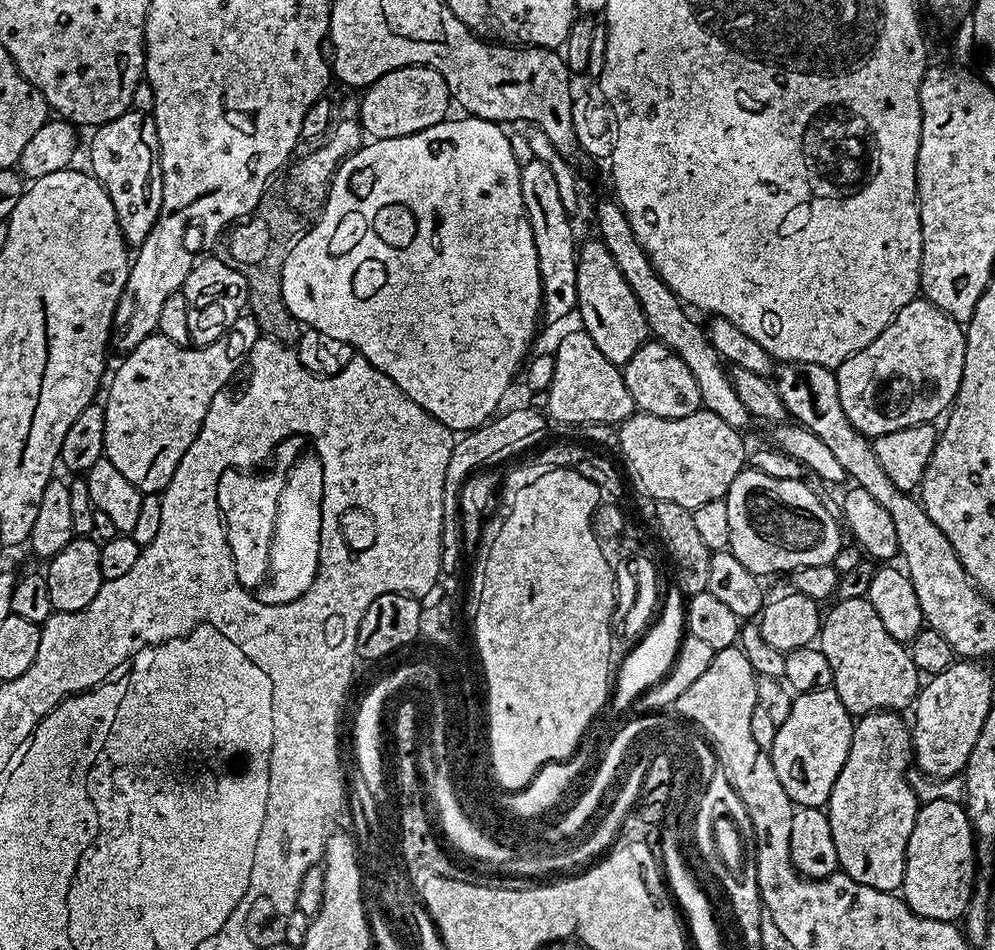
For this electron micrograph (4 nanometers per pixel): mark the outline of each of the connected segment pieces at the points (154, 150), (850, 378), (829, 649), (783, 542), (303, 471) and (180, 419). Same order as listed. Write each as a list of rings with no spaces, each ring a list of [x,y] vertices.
[[[133,110],[99,125],[88,148],[90,171],[96,181],[108,191],[118,214],[118,226],[129,246],[146,242],[162,206],[162,170],[158,130],[152,115]]]
[[[917,298],[911,300],[906,306],[902,306],[902,310],[898,310],[896,317],[886,326],[886,330],[882,330],[882,334],[878,334],[878,338],[874,338],[874,342],[870,342],[870,346],[858,350],[850,358],[846,358],[834,370],[838,382],[838,398],[842,401],[842,410],[846,410],[846,418],[850,418],[850,426],[854,426],[854,430],[862,433],[863,436],[875,438],[882,434],[890,434],[894,430],[902,430],[919,424],[931,424],[937,419],[935,416],[941,415],[940,417],[943,417],[955,404],[956,396],[960,393],[960,383],[966,362],[964,333],[965,329],[962,327],[961,321],[950,318],[945,312],[938,310],[938,306],[934,306],[929,300]]]
[[[867,598],[837,599],[835,603],[823,617],[818,647],[830,662],[832,687],[842,698],[842,706],[854,718],[869,712],[904,710],[900,708],[907,704],[909,707],[922,687],[922,676],[916,671],[911,651],[901,641],[890,638]]]
[[[745,467],[730,482],[726,511],[730,514],[728,548],[756,576],[767,578],[775,572],[791,574],[797,568],[833,563],[842,545],[842,528],[828,508],[804,485],[803,479],[779,480]]]
[[[306,452],[298,455],[289,467],[278,498],[276,520],[269,548],[269,568],[264,583],[256,590],[256,597],[264,605],[284,605],[307,591],[316,580],[320,565],[321,502],[325,492],[320,457]]]
[[[242,314],[237,318],[218,339],[209,344],[199,346],[185,346],[183,344],[175,344],[170,342],[170,338],[159,334],[147,336],[142,342],[138,342],[138,346],[134,346],[134,350],[127,353],[123,357],[124,360],[116,368],[116,373],[112,376],[112,385],[108,388],[108,401],[103,401],[105,410],[105,444],[103,455],[111,464],[118,466],[118,470],[122,470],[128,481],[131,482],[136,489],[142,494],[160,494],[170,482],[170,478],[174,478],[174,470],[178,470],[178,462],[182,462],[182,454],[186,454],[186,450],[190,450],[190,442],[194,442],[194,438],[198,438],[198,430],[202,426],[202,422],[206,418],[206,410],[210,410],[210,402],[214,402],[214,398],[221,395],[225,391],[224,388],[228,384],[228,379],[235,374],[241,367],[245,367],[248,351],[254,346],[254,342],[261,340],[260,327],[257,326],[256,320],[251,314]]]

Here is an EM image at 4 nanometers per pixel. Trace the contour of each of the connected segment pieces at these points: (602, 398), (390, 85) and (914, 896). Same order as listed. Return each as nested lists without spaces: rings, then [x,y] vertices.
[[[583,330],[568,332],[554,349],[554,378],[546,391],[547,415],[557,420],[557,425],[580,423],[608,423],[619,426],[627,416],[637,411],[636,403],[626,390],[623,371],[609,362],[606,354],[594,346],[594,338]]]
[[[427,66],[399,68],[369,84],[360,101],[360,126],[372,140],[418,134],[449,115],[448,87],[438,70]]]
[[[936,800],[921,803],[916,809],[914,830],[910,830],[910,842],[906,846],[904,863],[902,898],[910,906],[910,910],[922,918],[959,921],[967,912],[968,903],[972,901],[972,890],[977,879],[976,842],[972,823],[968,820],[968,809],[961,801]]]

